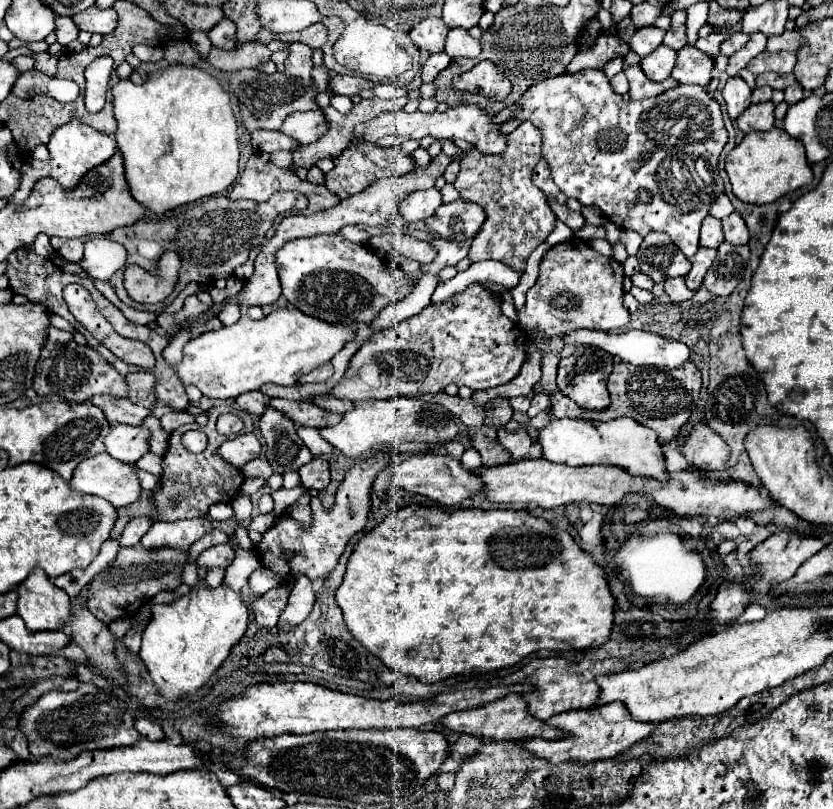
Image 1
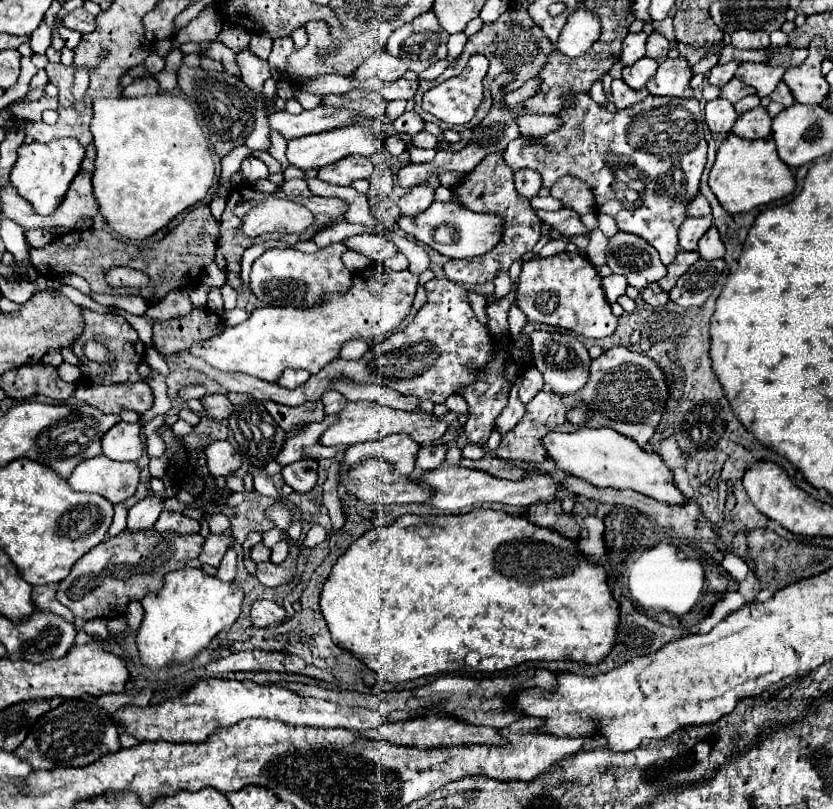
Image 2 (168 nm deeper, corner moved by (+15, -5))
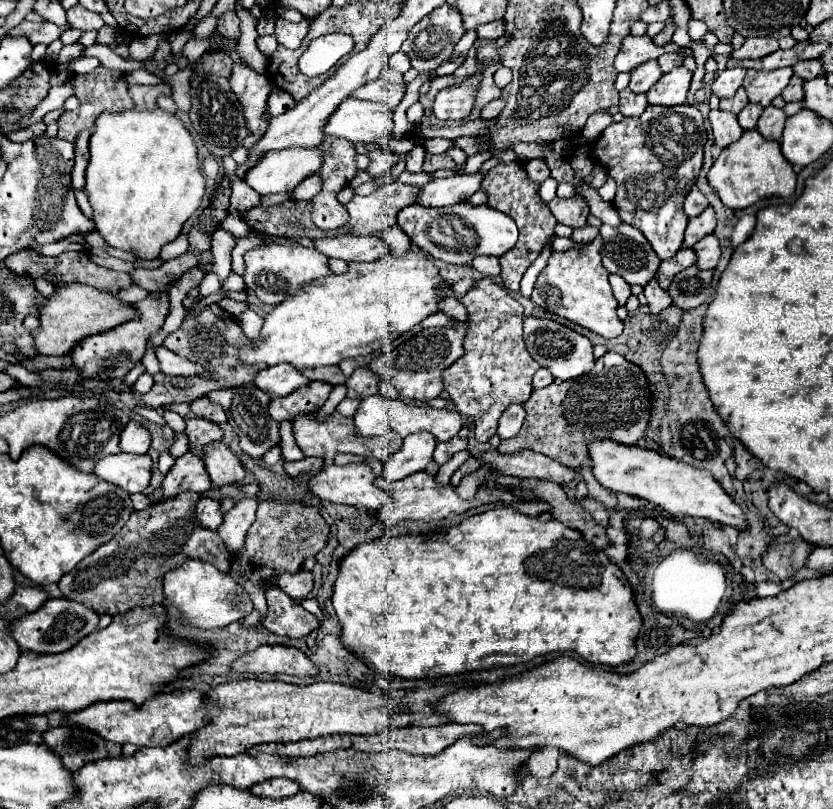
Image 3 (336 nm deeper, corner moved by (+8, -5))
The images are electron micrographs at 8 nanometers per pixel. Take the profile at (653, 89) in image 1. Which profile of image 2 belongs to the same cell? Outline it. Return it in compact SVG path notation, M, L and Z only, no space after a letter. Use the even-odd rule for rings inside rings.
M613 80L613 96L615 96L615 106L617 108L629 108L629 106L633 106L633 104L637 104L637 102L641 102L643 98L647 98L649 94L645 92L645 88L643 90L631 90L623 80Z

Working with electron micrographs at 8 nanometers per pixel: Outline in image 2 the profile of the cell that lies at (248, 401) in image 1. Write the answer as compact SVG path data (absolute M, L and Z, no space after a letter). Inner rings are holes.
M205 394L201 398L201 404L207 416L213 420L225 420L233 412L233 404L223 394Z

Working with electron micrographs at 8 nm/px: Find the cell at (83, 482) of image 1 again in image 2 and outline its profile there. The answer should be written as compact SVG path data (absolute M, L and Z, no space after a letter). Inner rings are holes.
M107 456L89 458L73 470L67 482L77 492L97 492L109 502L119 504L135 494L139 466L137 462L115 462Z

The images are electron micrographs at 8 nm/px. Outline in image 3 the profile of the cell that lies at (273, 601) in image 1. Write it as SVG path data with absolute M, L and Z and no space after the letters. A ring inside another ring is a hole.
M280 589L265 593L267 596L268 614L262 620L262 626L274 634L300 638L306 636L310 630L318 628L320 620L306 612L300 604L288 598Z

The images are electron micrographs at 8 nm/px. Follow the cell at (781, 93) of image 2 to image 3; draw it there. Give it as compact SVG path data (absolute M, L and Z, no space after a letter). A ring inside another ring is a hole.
M794 76L794 78L790 80L790 84L784 88L782 98L784 98L786 102L796 102L796 100L802 100L802 98L804 98L802 84L804 84L804 80L802 80L802 78L798 78L798 76Z

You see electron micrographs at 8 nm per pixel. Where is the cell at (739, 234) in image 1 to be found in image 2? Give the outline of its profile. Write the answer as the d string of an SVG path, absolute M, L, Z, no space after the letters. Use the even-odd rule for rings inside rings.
M711 226L711 228L701 236L697 252L699 252L701 260L705 260L705 262L717 260L717 258L723 258L723 256L725 256L725 246L723 246L723 242L721 242L721 238L719 238L717 228Z

